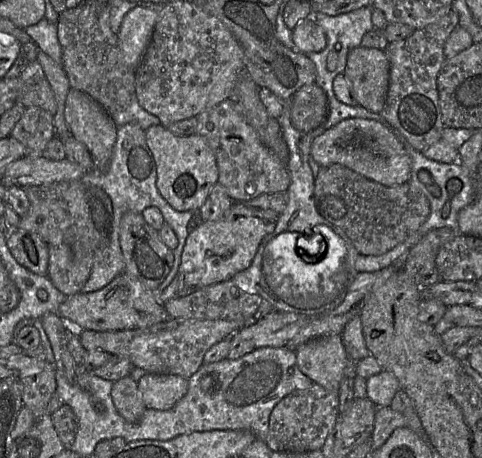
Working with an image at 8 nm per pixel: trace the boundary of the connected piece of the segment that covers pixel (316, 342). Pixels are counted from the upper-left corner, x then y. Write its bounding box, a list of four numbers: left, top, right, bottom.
[295,335,351,393]

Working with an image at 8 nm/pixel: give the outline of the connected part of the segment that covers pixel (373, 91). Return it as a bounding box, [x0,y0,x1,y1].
[343,46,389,114]

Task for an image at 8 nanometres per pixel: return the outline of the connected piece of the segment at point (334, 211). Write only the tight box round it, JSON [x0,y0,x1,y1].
[314,164,430,255]

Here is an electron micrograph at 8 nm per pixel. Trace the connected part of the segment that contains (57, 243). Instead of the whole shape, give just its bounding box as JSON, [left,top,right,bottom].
[18,180,114,296]

